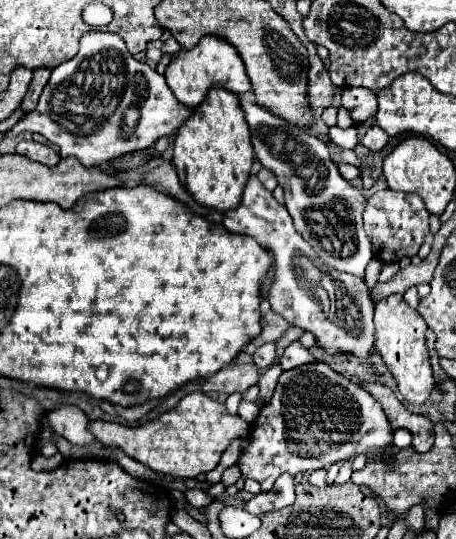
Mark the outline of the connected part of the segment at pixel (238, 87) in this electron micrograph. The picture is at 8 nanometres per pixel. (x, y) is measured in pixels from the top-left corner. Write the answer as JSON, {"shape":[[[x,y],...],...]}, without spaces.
{"shape":[[[215,34],[203,36],[199,44],[193,46],[191,50],[179,48],[177,52],[173,52],[167,64],[167,70],[165,70],[165,80],[169,88],[173,90],[173,94],[177,96],[177,100],[189,108],[195,108],[201,104],[211,84],[221,84],[223,88],[235,94],[243,94],[251,90],[251,84],[249,84],[243,60],[239,58],[239,52],[229,42],[223,42],[223,38],[215,38]]]}

